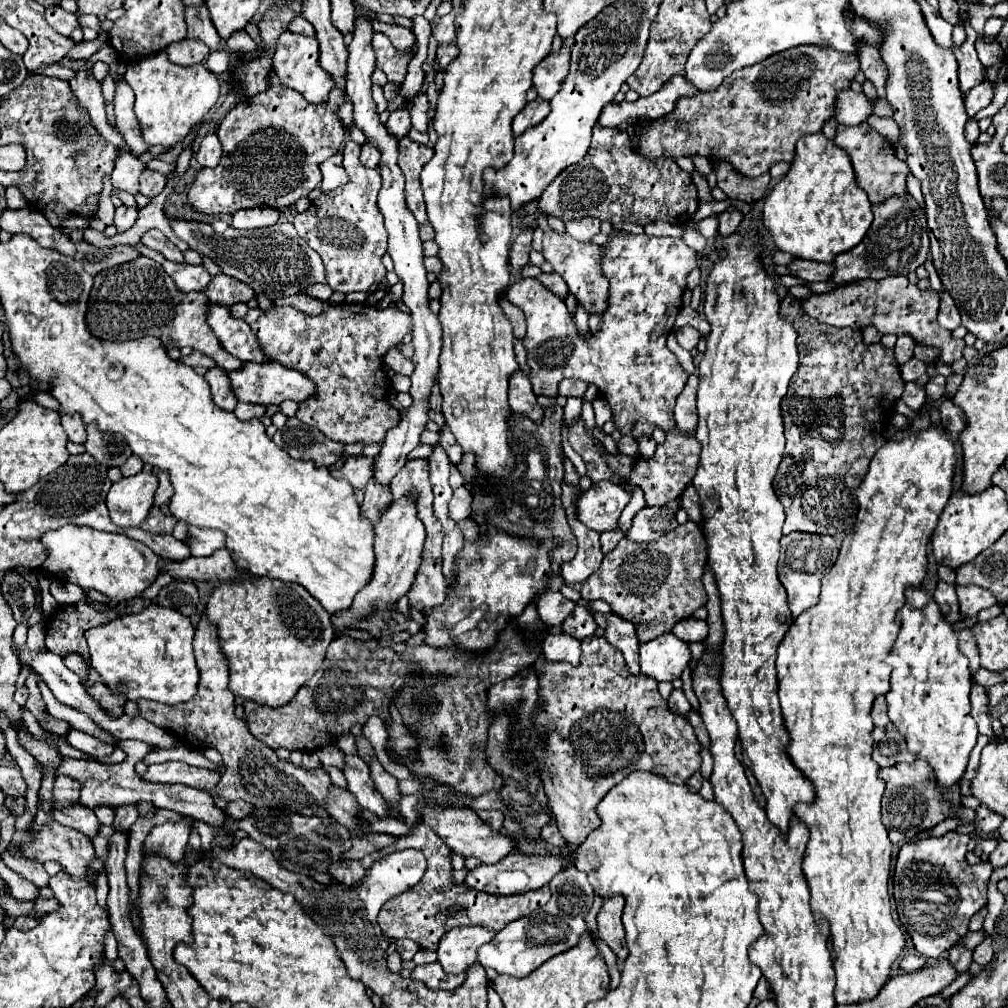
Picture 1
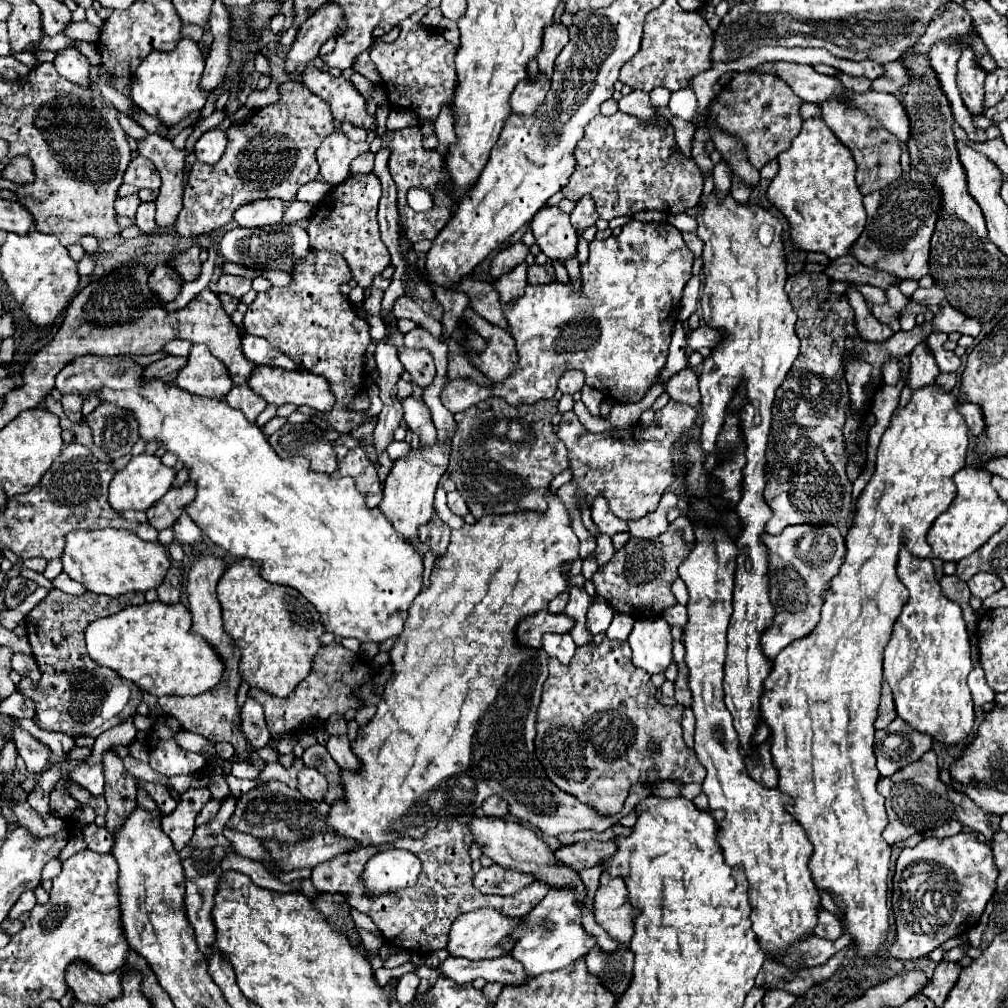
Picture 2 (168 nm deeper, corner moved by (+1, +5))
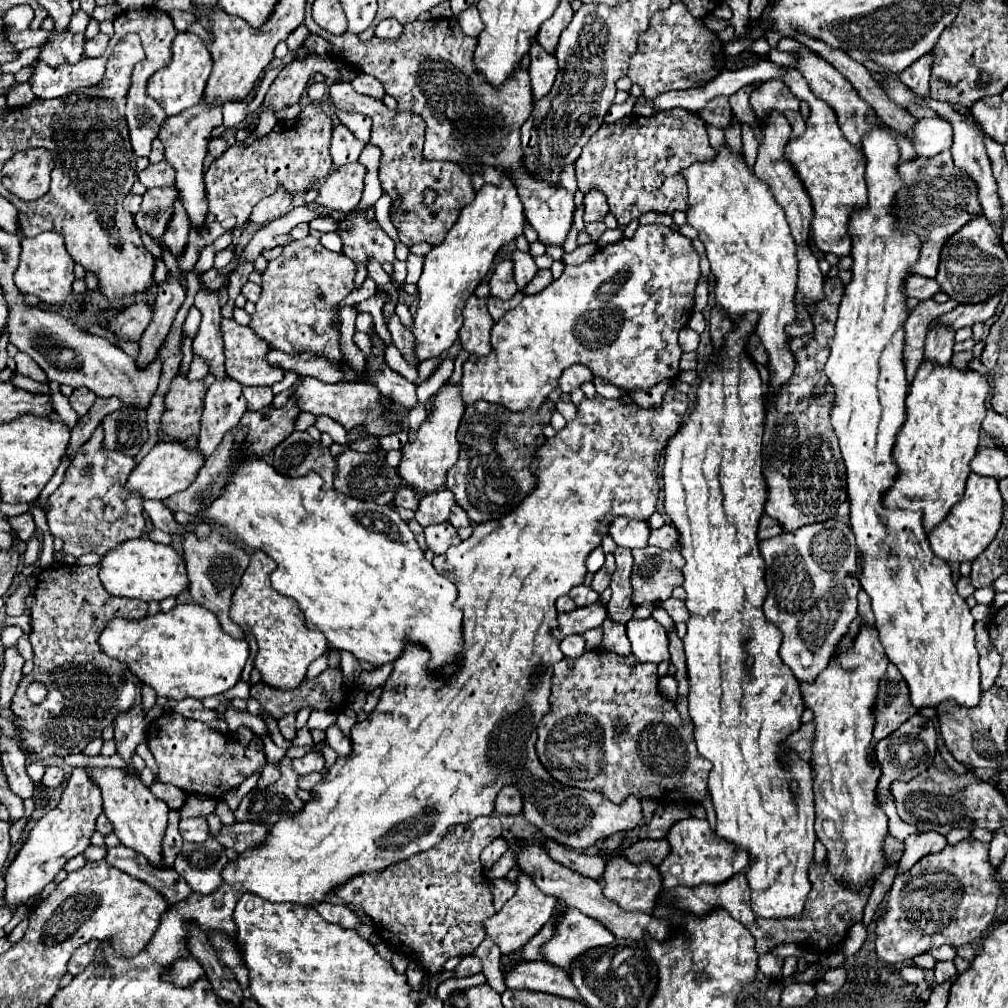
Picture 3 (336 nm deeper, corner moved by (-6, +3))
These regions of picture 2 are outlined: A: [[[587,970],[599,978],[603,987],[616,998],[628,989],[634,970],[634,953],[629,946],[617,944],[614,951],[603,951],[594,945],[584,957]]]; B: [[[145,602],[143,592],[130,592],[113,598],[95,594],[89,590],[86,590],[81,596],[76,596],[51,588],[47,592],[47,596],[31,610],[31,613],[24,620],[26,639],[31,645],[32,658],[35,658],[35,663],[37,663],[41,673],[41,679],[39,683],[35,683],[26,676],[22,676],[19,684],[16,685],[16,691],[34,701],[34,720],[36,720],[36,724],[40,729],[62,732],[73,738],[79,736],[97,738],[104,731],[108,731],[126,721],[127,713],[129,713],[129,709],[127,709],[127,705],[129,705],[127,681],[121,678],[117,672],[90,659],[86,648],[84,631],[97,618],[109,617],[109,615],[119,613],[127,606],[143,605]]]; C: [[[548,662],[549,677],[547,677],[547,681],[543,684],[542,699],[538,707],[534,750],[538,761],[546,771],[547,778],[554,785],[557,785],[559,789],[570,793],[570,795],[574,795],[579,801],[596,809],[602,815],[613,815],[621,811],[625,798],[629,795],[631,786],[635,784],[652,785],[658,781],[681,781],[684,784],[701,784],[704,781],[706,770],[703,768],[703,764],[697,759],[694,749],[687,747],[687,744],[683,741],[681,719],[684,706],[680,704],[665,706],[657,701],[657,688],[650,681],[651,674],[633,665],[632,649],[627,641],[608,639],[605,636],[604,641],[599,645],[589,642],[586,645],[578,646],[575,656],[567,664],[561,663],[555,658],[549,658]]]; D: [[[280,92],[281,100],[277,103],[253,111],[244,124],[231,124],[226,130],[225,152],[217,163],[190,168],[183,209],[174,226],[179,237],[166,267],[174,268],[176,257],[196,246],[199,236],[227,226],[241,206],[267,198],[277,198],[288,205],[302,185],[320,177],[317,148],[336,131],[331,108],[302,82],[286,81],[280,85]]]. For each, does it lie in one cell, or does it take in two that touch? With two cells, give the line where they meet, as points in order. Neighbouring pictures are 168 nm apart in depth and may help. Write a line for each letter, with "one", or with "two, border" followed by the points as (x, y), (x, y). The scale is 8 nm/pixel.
A: one
B: one
C: one
D: one

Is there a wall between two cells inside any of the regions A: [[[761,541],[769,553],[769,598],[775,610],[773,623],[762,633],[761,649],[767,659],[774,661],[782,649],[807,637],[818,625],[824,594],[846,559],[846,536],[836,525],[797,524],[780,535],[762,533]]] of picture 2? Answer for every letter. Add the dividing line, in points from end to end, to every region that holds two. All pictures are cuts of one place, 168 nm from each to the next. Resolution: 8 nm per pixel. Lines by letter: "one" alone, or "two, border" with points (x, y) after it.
A: one

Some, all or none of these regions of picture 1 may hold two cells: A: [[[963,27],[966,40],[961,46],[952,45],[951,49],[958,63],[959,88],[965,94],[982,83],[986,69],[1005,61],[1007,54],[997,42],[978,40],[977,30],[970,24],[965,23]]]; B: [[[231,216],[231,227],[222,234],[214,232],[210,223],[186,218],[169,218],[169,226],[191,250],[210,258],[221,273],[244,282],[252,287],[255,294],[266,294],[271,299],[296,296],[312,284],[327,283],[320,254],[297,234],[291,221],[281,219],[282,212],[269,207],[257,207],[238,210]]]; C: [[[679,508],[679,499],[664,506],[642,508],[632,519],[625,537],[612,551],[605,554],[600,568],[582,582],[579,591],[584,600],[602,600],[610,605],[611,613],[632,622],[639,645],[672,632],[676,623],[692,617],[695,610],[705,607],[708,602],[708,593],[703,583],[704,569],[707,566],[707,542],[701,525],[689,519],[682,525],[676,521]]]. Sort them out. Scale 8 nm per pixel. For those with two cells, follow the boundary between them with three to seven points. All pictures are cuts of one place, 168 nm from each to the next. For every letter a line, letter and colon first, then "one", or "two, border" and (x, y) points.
A: two, border (977, 39), (973, 45), (977, 58), (985, 69)
B: two, border (280, 220), (263, 227), (244, 229), (231, 227)
C: two, border (679, 524), (656, 540), (648, 542), (632, 541), (624, 537)

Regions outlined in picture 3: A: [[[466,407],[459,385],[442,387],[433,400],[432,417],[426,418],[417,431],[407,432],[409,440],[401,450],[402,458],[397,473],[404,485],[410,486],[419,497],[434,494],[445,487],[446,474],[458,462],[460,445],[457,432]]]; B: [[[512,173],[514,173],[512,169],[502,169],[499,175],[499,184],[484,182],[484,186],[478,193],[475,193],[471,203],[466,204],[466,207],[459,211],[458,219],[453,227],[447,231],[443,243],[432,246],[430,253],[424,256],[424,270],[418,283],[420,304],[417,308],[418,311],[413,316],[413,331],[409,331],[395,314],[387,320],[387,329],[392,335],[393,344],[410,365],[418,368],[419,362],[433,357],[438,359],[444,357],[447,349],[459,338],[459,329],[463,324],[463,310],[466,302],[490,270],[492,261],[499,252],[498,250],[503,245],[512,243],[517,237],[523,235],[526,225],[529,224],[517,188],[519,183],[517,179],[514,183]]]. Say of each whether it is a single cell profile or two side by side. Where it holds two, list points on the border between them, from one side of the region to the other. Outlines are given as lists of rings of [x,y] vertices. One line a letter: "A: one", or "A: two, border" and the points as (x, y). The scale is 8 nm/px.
A: one
B: two, border (413, 331), (415, 341), (414, 354), (418, 362)

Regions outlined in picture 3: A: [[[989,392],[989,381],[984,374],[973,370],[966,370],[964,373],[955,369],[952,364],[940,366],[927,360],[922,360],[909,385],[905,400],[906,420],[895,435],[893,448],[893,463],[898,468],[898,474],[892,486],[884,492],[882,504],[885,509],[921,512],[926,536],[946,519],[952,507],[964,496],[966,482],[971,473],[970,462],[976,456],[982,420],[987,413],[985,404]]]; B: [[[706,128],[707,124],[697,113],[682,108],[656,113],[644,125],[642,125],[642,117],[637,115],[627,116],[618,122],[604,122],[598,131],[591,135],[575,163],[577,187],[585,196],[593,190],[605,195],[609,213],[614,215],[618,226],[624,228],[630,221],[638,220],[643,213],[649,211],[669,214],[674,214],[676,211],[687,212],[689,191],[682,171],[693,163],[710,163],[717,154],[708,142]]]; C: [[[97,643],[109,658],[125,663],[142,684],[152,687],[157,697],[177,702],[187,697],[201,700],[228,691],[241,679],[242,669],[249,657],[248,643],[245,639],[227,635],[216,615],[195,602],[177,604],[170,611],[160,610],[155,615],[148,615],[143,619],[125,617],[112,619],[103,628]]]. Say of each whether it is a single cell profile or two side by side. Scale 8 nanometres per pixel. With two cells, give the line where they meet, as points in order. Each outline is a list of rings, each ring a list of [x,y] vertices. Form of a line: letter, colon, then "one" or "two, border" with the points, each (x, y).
A: one
B: one
C: one

